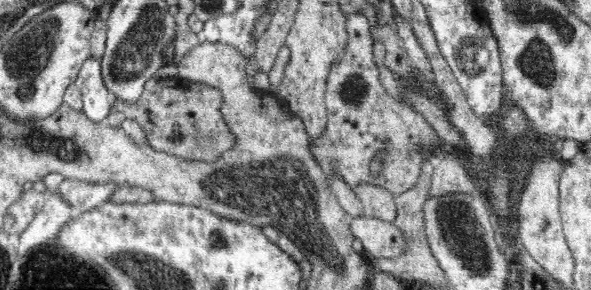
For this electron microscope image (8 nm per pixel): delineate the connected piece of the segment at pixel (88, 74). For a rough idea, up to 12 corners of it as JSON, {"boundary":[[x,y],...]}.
{"boundary":[[88,58],[74,82],[83,113],[106,122],[115,97],[106,89],[101,60]]}

